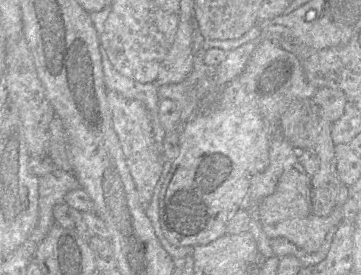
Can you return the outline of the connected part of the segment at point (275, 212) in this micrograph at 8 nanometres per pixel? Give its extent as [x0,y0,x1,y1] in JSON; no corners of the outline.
[257,169,343,253]

